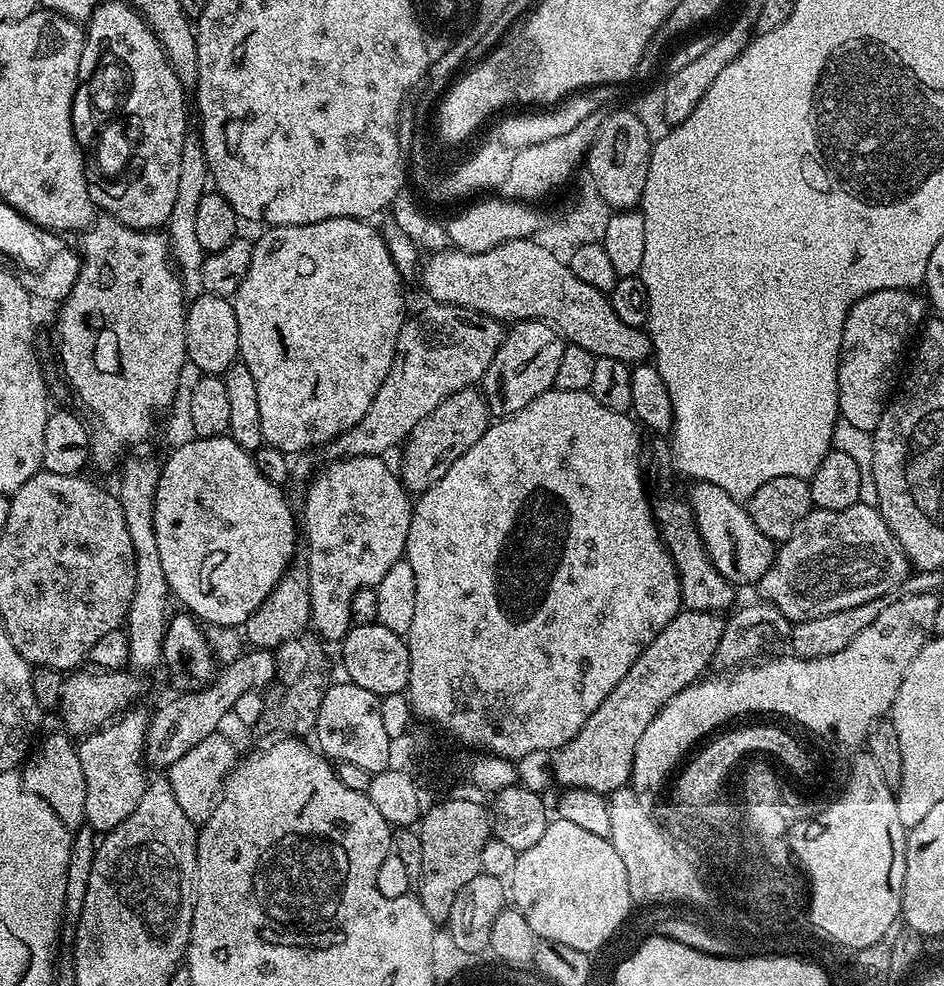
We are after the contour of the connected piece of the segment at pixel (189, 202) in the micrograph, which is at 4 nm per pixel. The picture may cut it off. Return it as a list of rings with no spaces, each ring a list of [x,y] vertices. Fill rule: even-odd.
[[[189,131],[188,137],[184,139],[182,146],[182,163],[178,169],[178,195],[174,198],[174,210],[170,214],[166,225],[168,247],[172,249],[173,261],[180,273],[180,281],[184,283],[185,293],[195,298],[202,292],[202,262],[206,253],[202,246],[198,246],[198,233],[195,229],[194,217],[198,214],[198,202],[202,202],[205,192],[210,188],[210,173],[206,154],[204,153],[204,142],[200,138],[199,131]]]

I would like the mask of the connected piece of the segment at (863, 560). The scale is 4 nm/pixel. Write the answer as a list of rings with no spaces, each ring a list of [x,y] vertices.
[[[859,503],[841,512],[838,510],[822,510],[821,508],[811,511],[794,530],[793,536],[777,547],[774,562],[770,566],[770,570],[766,570],[766,574],[762,574],[762,578],[758,582],[758,589],[760,588],[761,594],[764,595],[761,597],[767,603],[774,605],[788,621],[792,624],[801,624],[810,618],[822,618],[826,614],[834,614],[838,610],[850,610],[850,606],[862,606],[862,602],[874,602],[878,598],[895,593],[903,585],[904,581],[908,579],[909,575],[910,565],[908,558],[905,556],[900,543],[894,538],[890,526],[886,526],[886,522],[881,518],[879,507],[871,508]]]

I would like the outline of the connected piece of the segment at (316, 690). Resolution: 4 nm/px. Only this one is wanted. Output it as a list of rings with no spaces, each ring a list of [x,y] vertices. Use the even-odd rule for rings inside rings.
[[[305,634],[274,650],[276,658],[276,679],[263,693],[263,710],[255,731],[262,734],[270,732],[278,736],[304,738],[315,729],[318,709],[328,685],[330,677],[330,660],[322,650],[323,643],[312,634]]]

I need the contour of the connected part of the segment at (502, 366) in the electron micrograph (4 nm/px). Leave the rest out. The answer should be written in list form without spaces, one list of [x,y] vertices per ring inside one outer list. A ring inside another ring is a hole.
[[[521,320],[513,323],[507,329],[502,343],[494,354],[490,366],[484,372],[484,379],[479,381],[479,391],[484,393],[484,402],[488,405],[489,413],[493,417],[503,418],[522,410],[526,402],[538,398],[538,394],[549,392],[556,383],[558,365],[562,362],[562,350],[566,341],[551,324],[544,323],[543,320]]]

